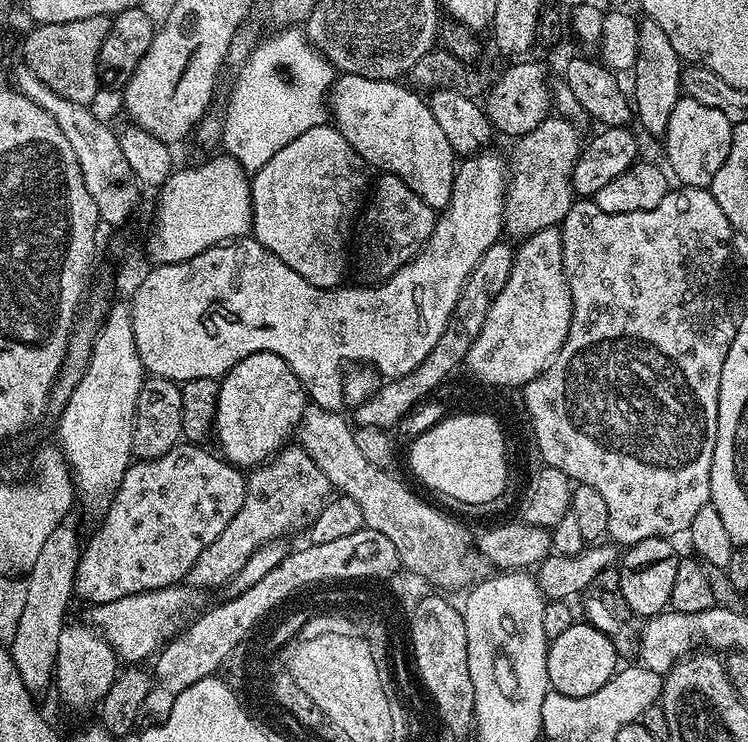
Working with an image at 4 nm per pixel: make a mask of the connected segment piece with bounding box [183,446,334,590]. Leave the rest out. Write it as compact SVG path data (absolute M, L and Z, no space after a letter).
M285 446L263 464L256 465L247 473L244 482L242 506L234 518L230 518L230 526L198 554L194 566L184 575L183 583L189 589L220 588L223 589L229 580L234 579L238 570L246 566L250 554L263 544L284 538L287 532L295 528L307 529L320 515L320 512L333 495L332 483L318 470L318 464L306 450L299 446Z

